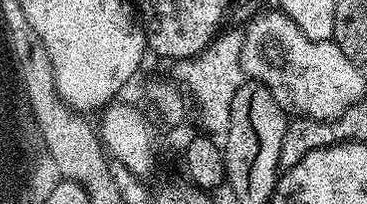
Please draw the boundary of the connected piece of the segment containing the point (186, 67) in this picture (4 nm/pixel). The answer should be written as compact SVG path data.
M227 28L214 38L214 42L195 57L173 62L173 80L196 101L198 121L205 132L210 135L225 135L232 123L232 99L236 99L236 91L244 84L242 71L243 30Z

